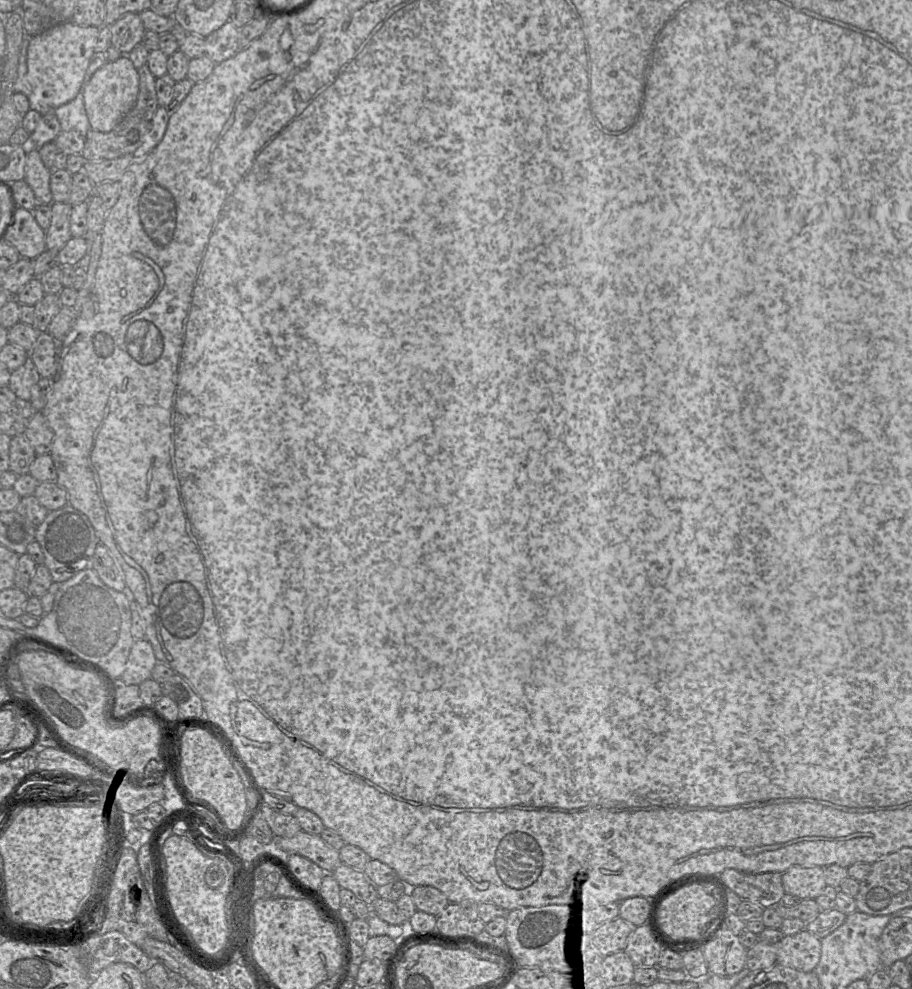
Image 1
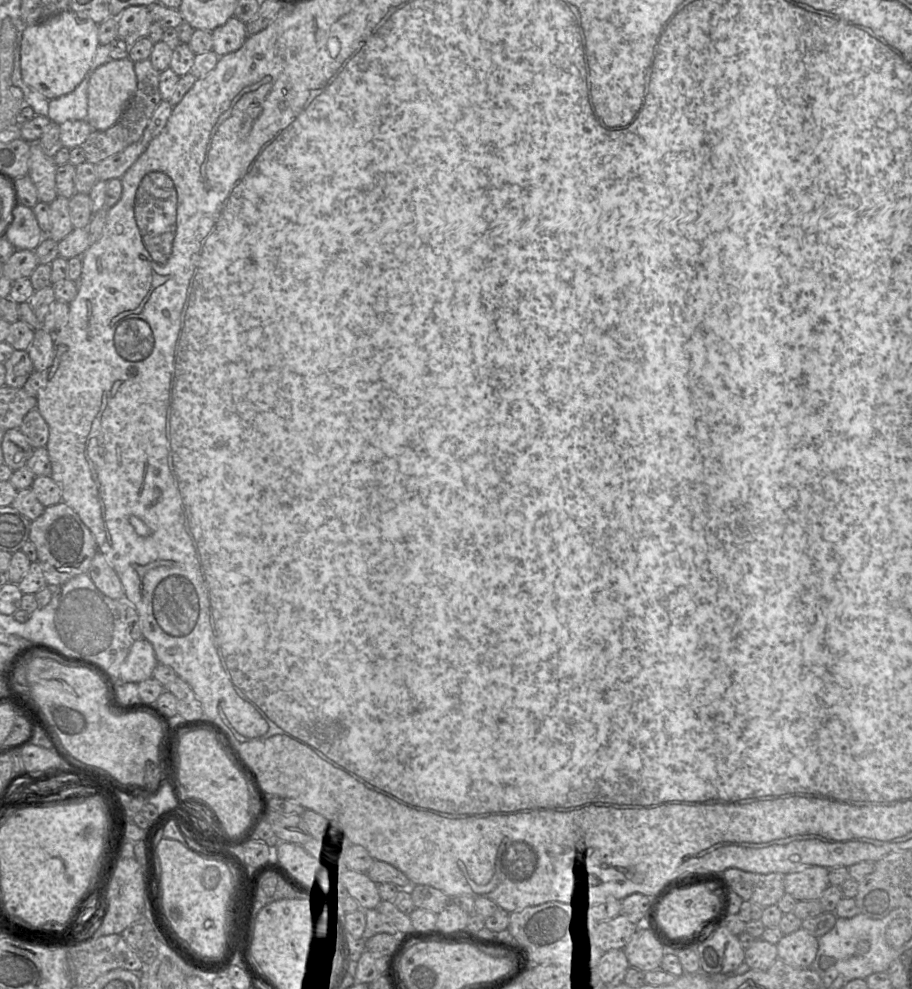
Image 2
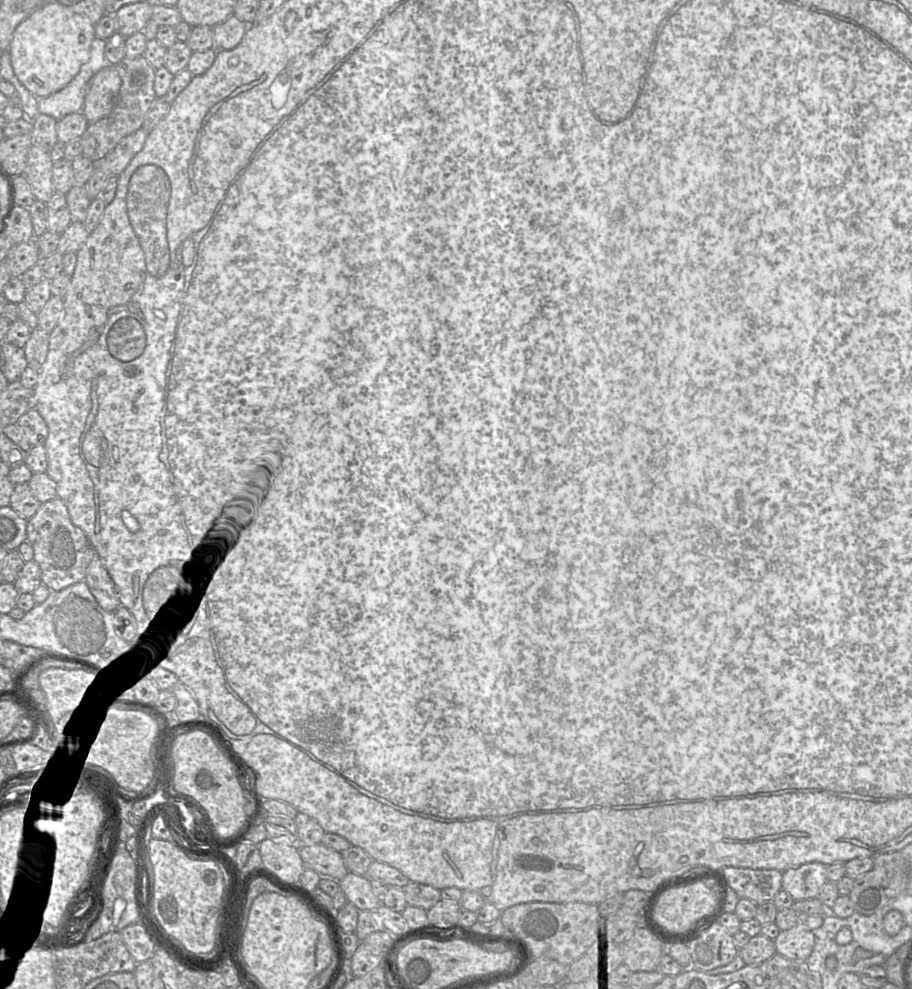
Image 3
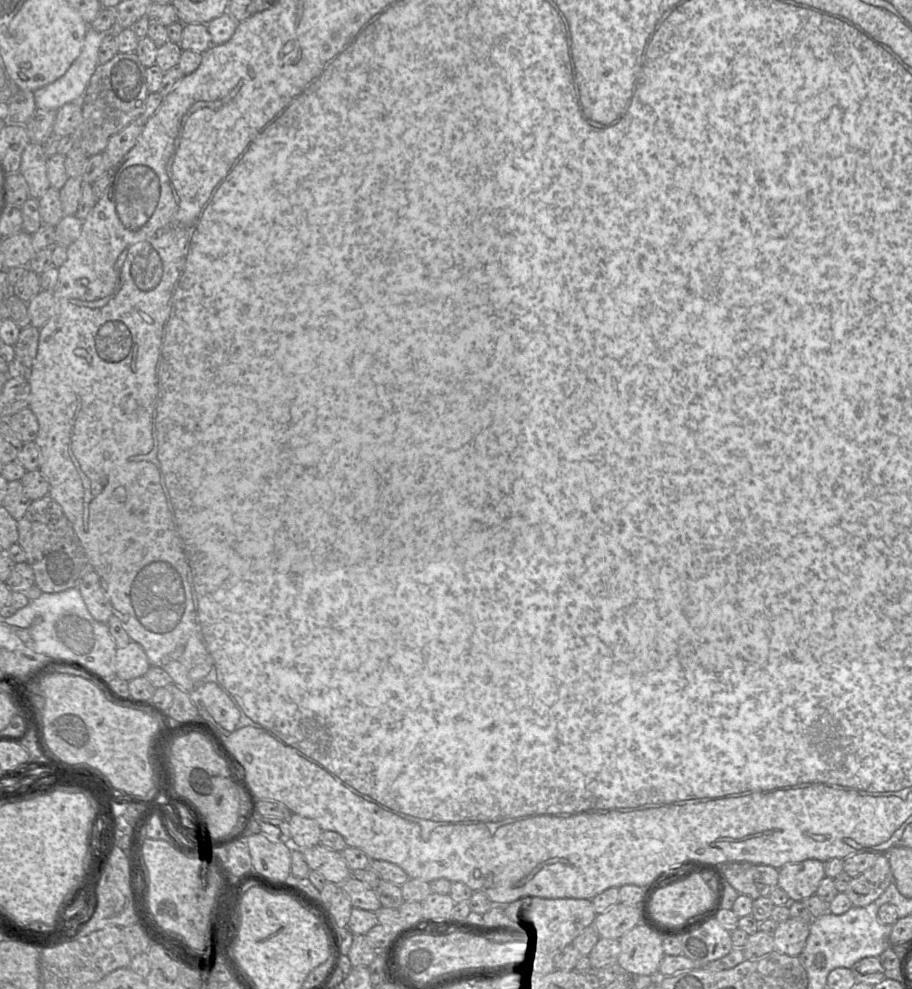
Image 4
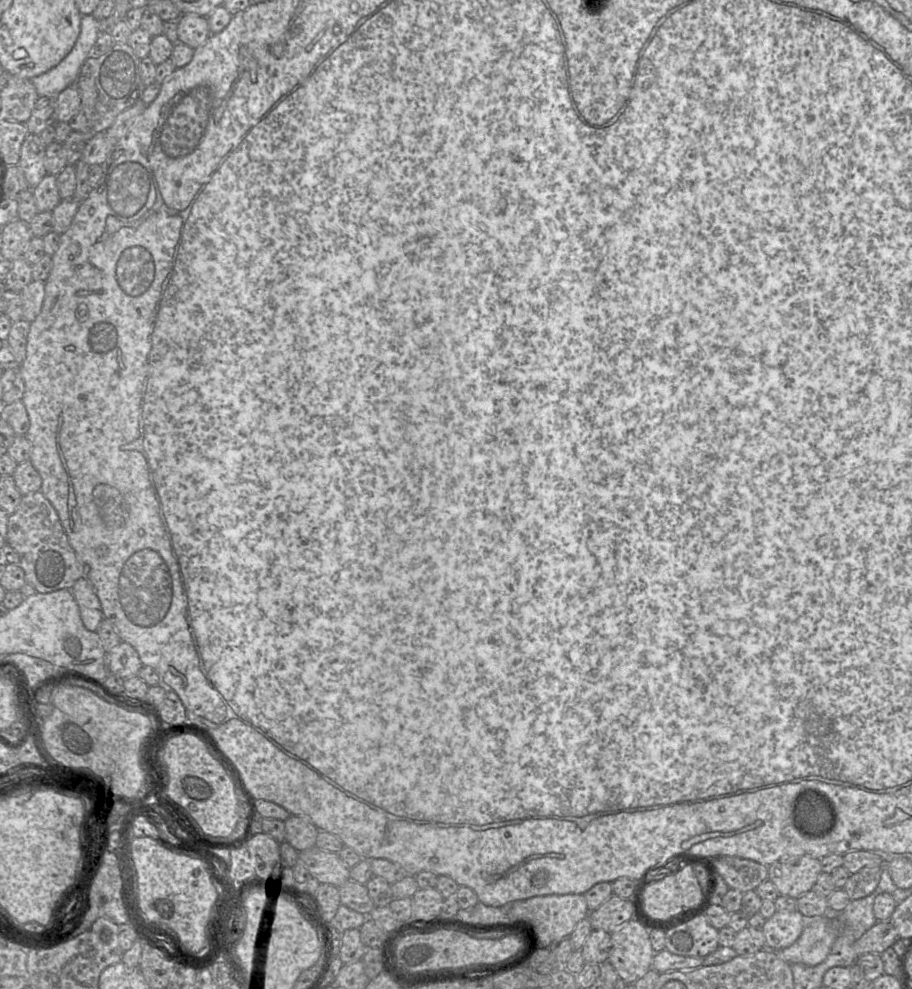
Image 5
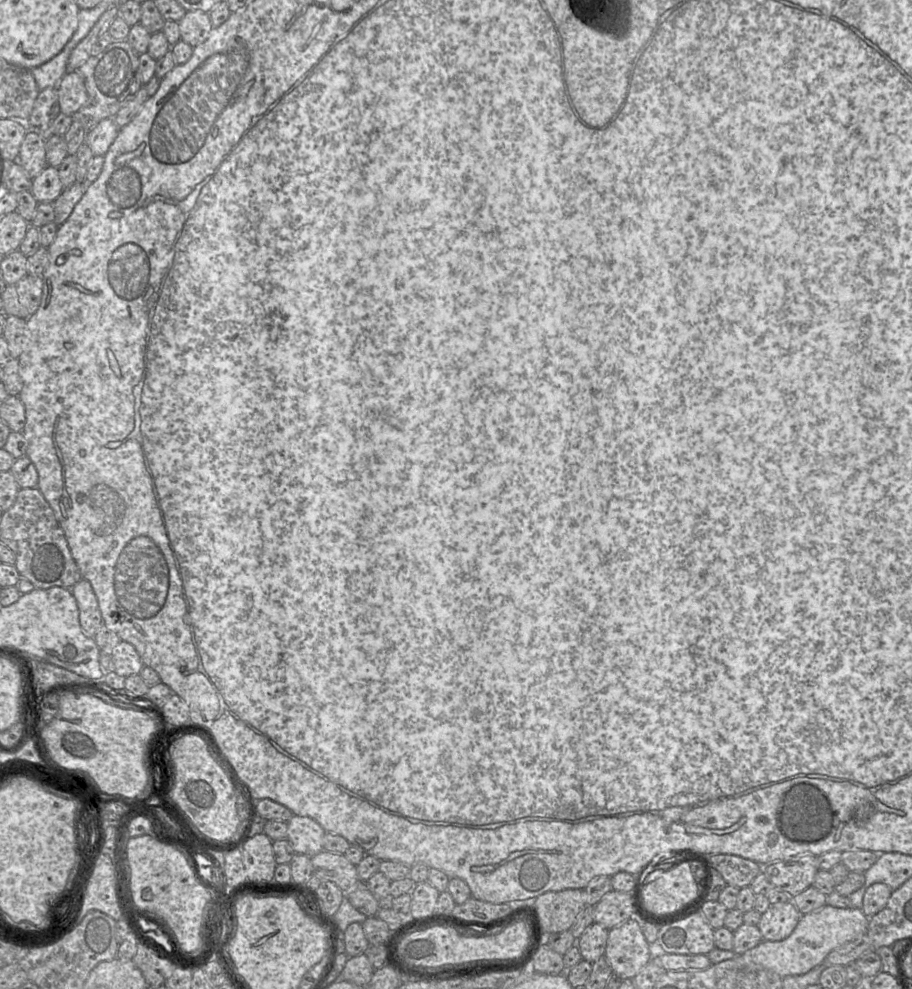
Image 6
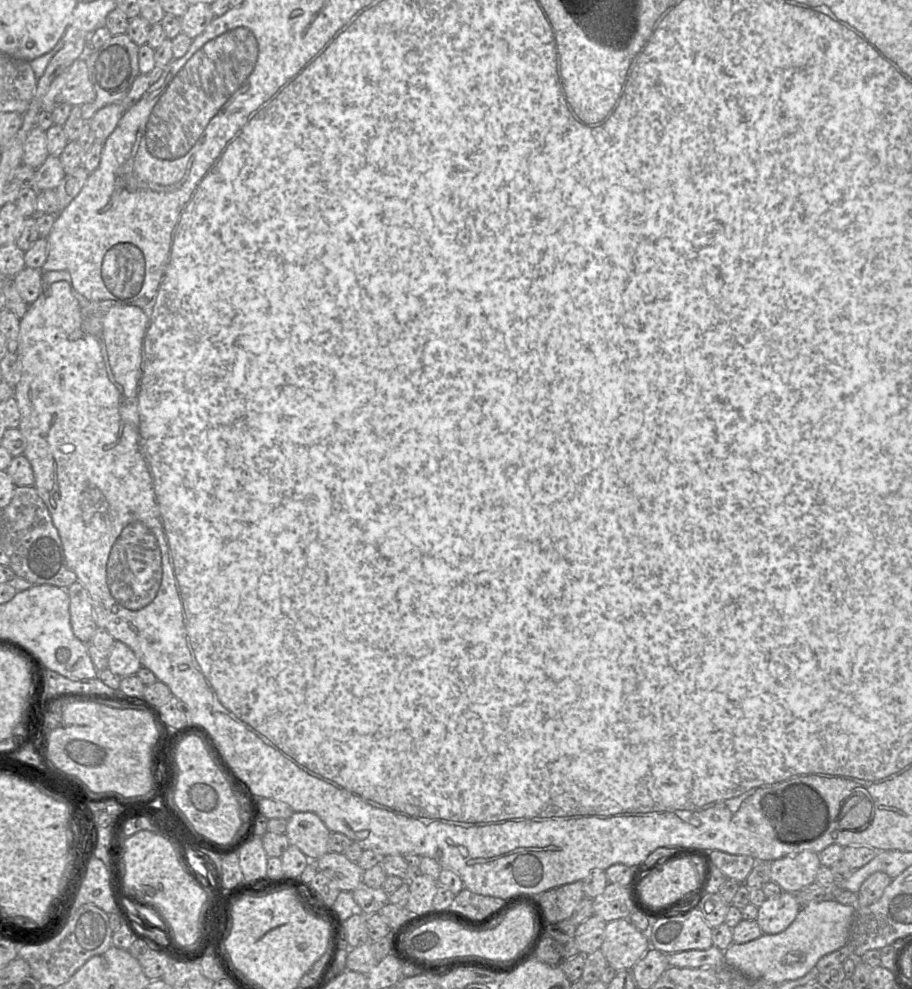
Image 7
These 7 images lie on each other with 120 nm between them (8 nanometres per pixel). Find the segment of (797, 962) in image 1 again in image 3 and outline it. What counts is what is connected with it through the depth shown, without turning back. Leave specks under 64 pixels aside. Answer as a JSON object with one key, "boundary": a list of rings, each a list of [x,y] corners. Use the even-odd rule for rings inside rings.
{"boundary":[[[802,924],[781,931],[774,940],[776,954],[793,961],[806,962],[811,955],[815,936],[812,930]]]}

